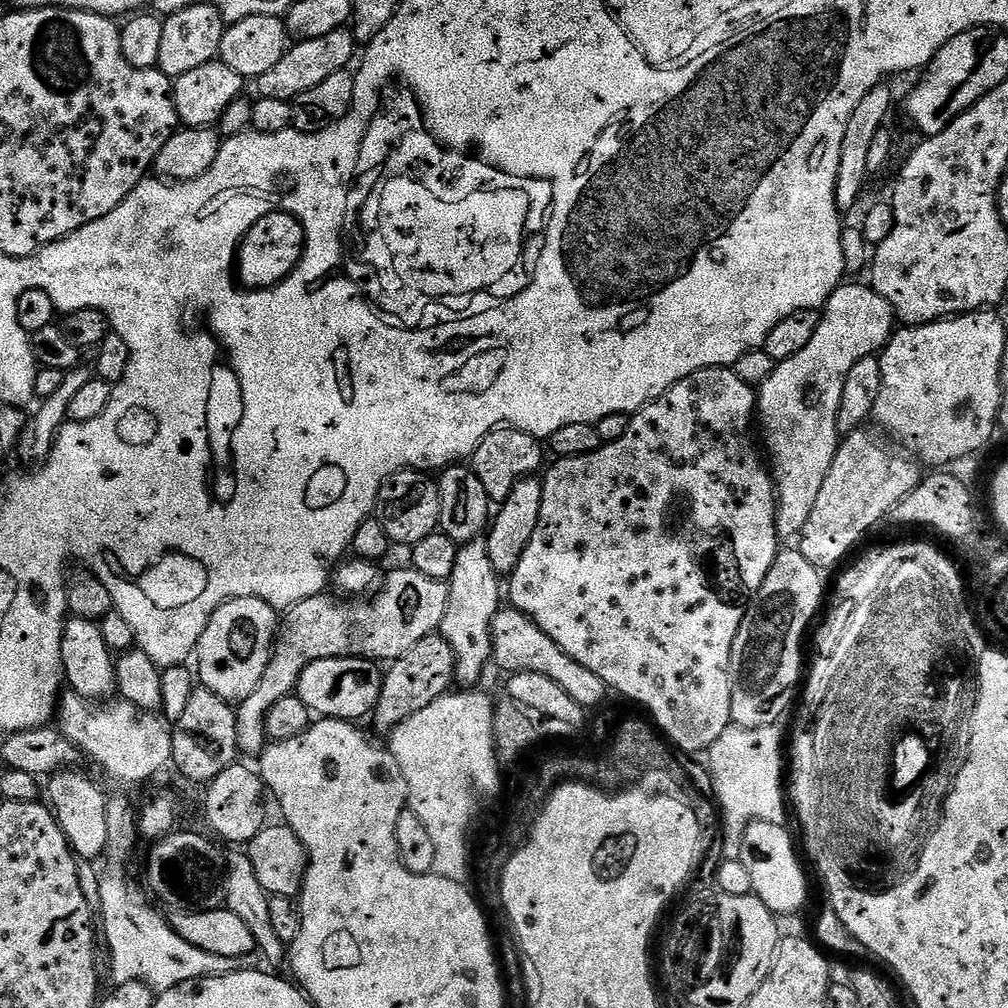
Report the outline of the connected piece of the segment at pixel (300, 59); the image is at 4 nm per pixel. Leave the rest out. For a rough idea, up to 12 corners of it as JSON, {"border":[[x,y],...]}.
{"border":[[347,27],[293,43],[254,84],[263,98],[298,94],[345,71]]}

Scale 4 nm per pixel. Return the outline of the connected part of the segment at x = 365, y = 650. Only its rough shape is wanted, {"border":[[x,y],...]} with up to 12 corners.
{"border":[[410,566],[371,598],[283,613],[266,674],[236,708],[238,749],[306,666],[394,661],[439,629],[445,581]]}

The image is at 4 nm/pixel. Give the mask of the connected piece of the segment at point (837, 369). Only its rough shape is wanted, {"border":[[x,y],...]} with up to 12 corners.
{"border":[[845,282],[758,389],[777,537],[799,537],[836,457],[838,402],[893,331]]}

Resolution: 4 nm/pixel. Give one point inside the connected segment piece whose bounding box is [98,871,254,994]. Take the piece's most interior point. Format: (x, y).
(142, 946)

